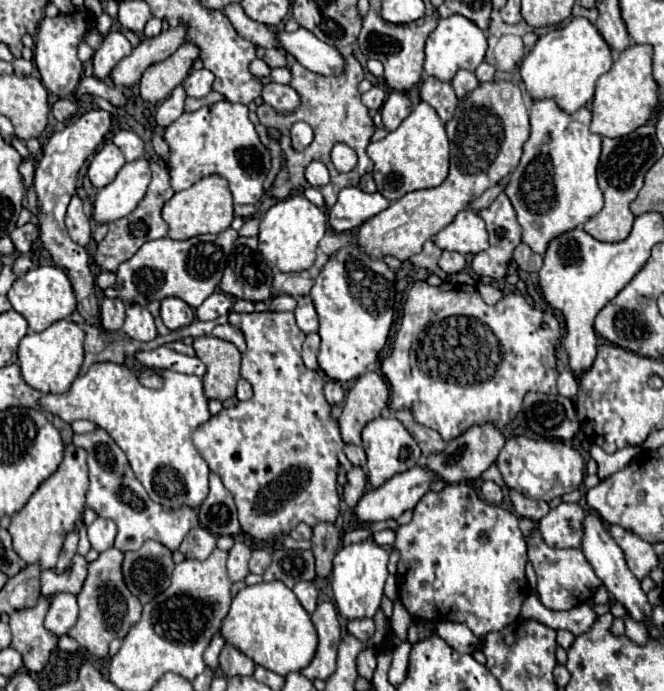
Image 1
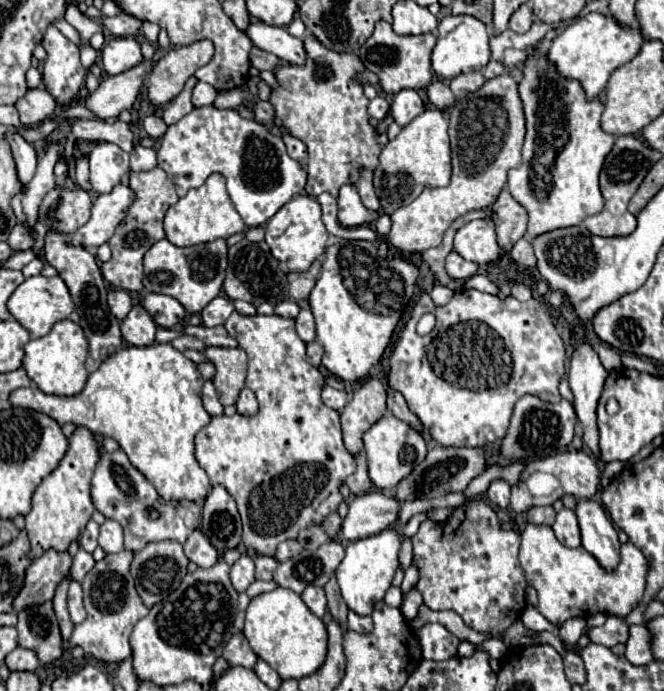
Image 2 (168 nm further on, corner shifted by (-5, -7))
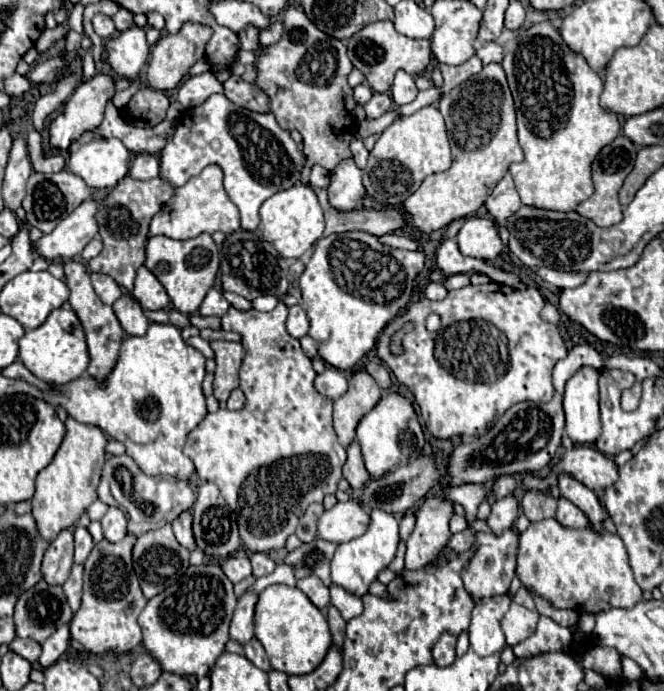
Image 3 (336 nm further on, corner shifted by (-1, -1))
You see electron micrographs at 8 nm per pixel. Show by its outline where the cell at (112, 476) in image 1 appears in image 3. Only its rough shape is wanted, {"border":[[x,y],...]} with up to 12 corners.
{"border":[[107,459],[97,495],[129,533],[159,529],[195,503],[189,481]]}

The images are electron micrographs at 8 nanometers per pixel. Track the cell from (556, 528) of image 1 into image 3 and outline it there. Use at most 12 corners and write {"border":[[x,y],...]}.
{"border":[[559,497],[555,519],[565,527],[589,525],[587,515]]}

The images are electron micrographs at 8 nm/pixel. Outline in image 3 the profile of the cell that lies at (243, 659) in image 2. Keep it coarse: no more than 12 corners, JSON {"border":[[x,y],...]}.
{"border":[[257,593],[237,599],[231,639],[245,645],[253,637]]}

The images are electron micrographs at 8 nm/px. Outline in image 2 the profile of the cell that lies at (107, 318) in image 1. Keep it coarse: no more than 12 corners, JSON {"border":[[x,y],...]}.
{"border":[[111,291],[107,303],[119,321],[131,311],[131,295]]}

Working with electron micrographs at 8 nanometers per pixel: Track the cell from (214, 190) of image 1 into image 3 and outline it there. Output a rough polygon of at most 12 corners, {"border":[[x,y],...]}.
{"border":[[219,165],[177,187],[147,237],[239,229]]}

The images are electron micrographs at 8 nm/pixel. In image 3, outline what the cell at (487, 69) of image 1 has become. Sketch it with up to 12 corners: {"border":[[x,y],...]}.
{"border":[[495,41],[481,45],[475,55],[483,65],[501,63],[503,49]]}

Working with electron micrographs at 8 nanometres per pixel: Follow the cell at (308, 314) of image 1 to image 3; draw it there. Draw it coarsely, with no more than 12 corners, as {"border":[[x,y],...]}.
{"border":[[301,305],[289,307],[287,333],[305,337],[309,319]]}

